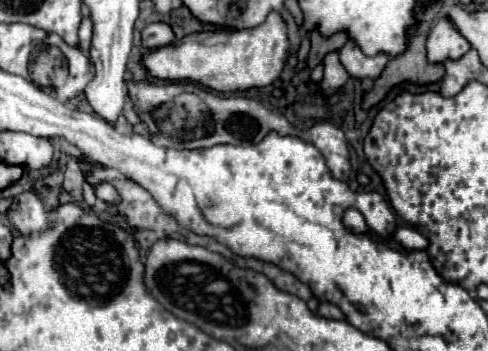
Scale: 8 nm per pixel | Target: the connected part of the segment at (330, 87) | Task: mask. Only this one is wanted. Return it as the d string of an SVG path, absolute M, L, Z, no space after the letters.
M330 52L324 58L324 78L322 78L322 92L324 94L334 94L344 82L348 80L348 72L340 64L338 52Z

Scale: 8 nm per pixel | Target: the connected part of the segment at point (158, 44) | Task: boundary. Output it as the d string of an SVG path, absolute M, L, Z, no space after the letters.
M158 22L158 24L150 24L142 30L142 46L148 48L148 50L156 50L156 48L162 48L166 44L172 42L172 28L164 22Z

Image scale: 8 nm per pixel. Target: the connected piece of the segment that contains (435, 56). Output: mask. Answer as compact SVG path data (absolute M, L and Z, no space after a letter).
M442 16L430 28L426 50L428 50L428 62L432 64L444 62L448 58L458 60L470 50L470 42L454 28L454 24L450 24L448 16Z

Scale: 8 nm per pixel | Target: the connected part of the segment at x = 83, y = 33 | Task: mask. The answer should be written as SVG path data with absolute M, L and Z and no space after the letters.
M84 18L82 24L80 24L80 48L84 52L88 52L90 48L90 40L92 40L92 20L90 18Z

